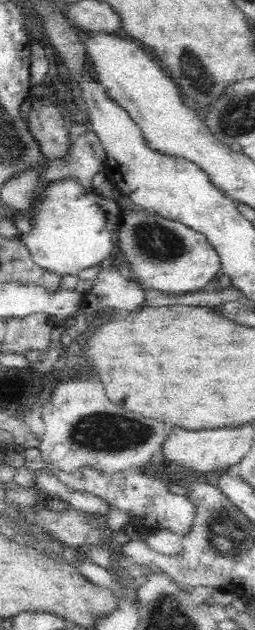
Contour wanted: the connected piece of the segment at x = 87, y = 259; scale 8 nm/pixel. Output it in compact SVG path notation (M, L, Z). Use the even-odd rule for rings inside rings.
M75 178L54 180L45 184L44 192L29 212L32 228L20 239L40 268L62 276L80 274L82 270L106 260L114 248L121 225L121 206L104 198L94 188L82 188Z

